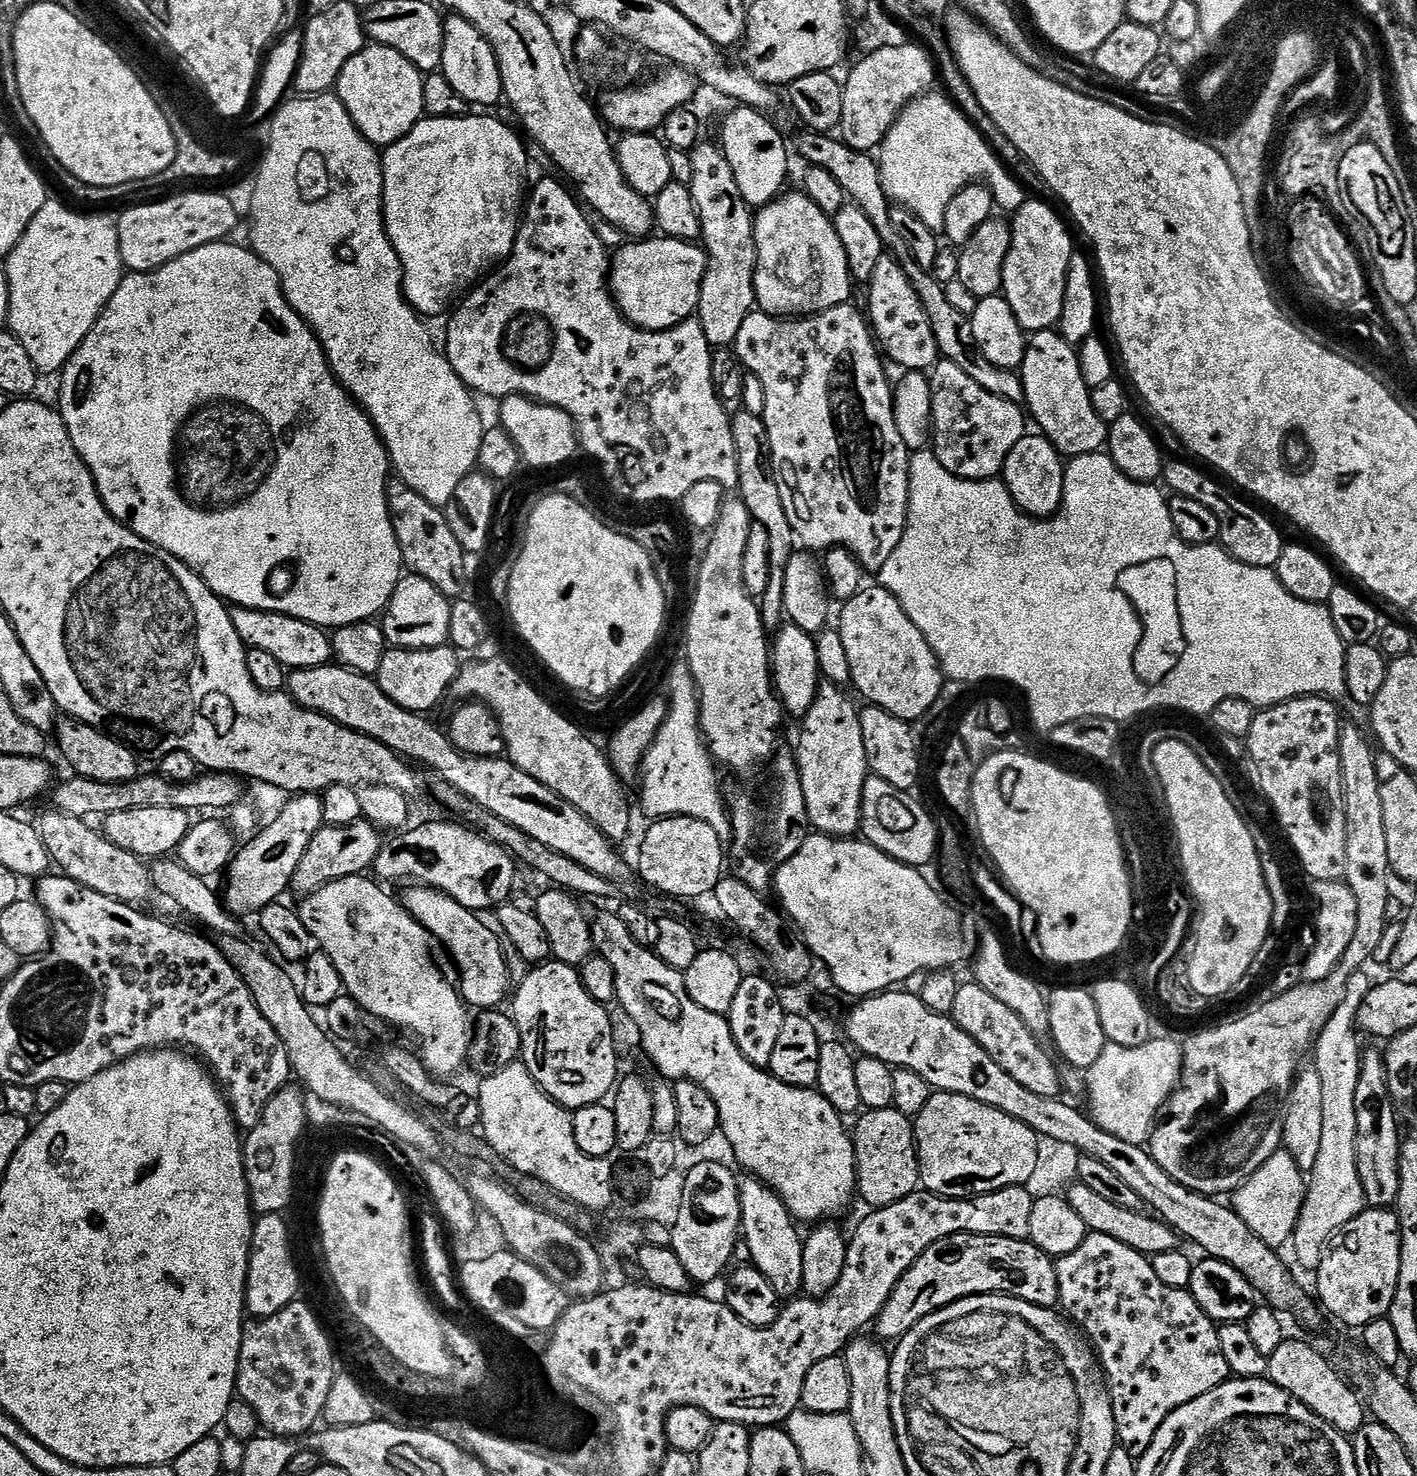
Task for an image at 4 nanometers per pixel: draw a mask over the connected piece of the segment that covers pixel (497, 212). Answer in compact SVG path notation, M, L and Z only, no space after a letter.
M480 114L484 116L472 115L422 118L398 142L387 145L382 152L382 163L384 165L384 225L386 226L386 234L400 259L402 274L404 275L404 296L408 300L408 305L424 318L440 316L444 311L447 313L461 293L471 289L481 277L491 273L497 265L507 260L512 254L512 247L516 244L516 236L520 233L522 201L526 196L524 171L528 168L528 152L524 149L523 142L502 121L495 120L492 114Z

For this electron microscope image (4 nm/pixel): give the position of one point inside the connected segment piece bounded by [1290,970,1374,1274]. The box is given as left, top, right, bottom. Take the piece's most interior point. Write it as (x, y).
(1335, 1197)

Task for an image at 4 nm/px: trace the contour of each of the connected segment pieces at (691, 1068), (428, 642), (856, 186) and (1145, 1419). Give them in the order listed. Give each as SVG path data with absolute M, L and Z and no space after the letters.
M600 912L591 921L592 926L592 943L595 951L602 958L606 958L606 962L610 962L610 970L614 970L614 982L616 983L616 1000L618 1004L624 1007L624 1012L630 1019L636 1023L636 1028L640 1031L640 1044L644 1047L646 1055L652 1059L652 1064L661 1072L663 1079L668 1082L677 1080L692 1080L698 1086L702 1086L706 1090L706 1094L710 1094L710 1098L714 1098L714 1106L718 1106L718 1118L720 1119L720 1132L722 1136L728 1139L728 1144L732 1147L732 1152L736 1155L736 1160L745 1169L745 1173L751 1174L757 1180L761 1180L767 1188L772 1188L782 1198L782 1202L788 1207L789 1214L797 1221L816 1220L812 1222L824 1222L829 1218L836 1218L840 1211L851 1202L852 1196L857 1195L856 1187L856 1151L852 1145L852 1137L849 1129L844 1129L845 1122L839 1112L836 1112L834 1106L826 1100L826 1098L817 1091L816 1088L795 1088L786 1082L782 1082L777 1076L771 1072L754 1066L742 1054L742 1050L738 1050L738 1046L734 1042L732 1031L728 1025L727 1016L719 1016L718 1014L710 1014L710 1010L702 1010L702 1006L698 1006L698 1002L694 1002L690 998L690 994L686 994L686 986L684 985L683 971L666 966L666 962L662 962L662 958L658 958L651 947L645 946L641 941L632 937L630 930L626 930L626 922L622 922L622 918L615 912Z
M401 575L382 613L385 641L394 648L443 648L448 644L451 609L452 600L442 595L434 583L416 575Z
M812 132L804 135L808 136L796 136L790 140L795 155L797 152L805 160L803 162L805 165L830 170L831 176L838 181L838 186L842 186L845 197L851 203L857 204L866 214L866 218L870 218L870 222L874 222L874 230L878 230L885 249L893 257L903 257L906 252L904 240L898 238L898 234L894 234L894 226L890 222L892 208L882 186L879 163L869 153L855 152L853 148L846 147L843 140L835 135L823 132Z
M1097 1232L1089 1234L1082 1242L1082 1246L1078 1246L1078 1250L1059 1257L1055 1261L1055 1266L1058 1274L1058 1290L1060 1291L1059 1307L1067 1313L1073 1325L1082 1329L1083 1335L1090 1341L1091 1347L1100 1361L1100 1367L1104 1369L1104 1379L1108 1385L1108 1392L1112 1396L1116 1439L1119 1447L1124 1448L1132 1457L1144 1458L1150 1452L1154 1442L1154 1434L1160 1429L1162 1422L1166 1422L1166 1418L1170 1414L1174 1414L1174 1410L1194 1402L1194 1398L1202 1398L1202 1394L1214 1390L1219 1384L1225 1384L1230 1378L1226 1357L1222 1355L1222 1346L1218 1346L1217 1325L1201 1310L1198 1302L1194 1302L1191 1292L1183 1288L1166 1286L1166 1282L1162 1282L1162 1278L1158 1278L1158 1274L1154 1274L1152 1261L1143 1252L1134 1250L1106 1234L1098 1234Z

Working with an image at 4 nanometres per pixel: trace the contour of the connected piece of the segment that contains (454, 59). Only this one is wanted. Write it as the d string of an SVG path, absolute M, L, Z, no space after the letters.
M452 14L445 19L439 71L470 106L481 104L484 107L481 109L492 110L496 103L504 100L504 87L494 50L487 38L466 18Z

